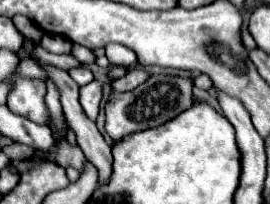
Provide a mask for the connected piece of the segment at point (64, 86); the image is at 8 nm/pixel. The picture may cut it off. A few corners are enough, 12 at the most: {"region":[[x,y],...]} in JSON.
{"region":[[38,62],[60,92],[62,110],[100,182],[112,172],[112,154],[78,102],[78,84],[66,70]]}

